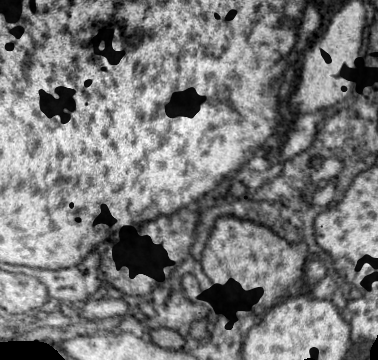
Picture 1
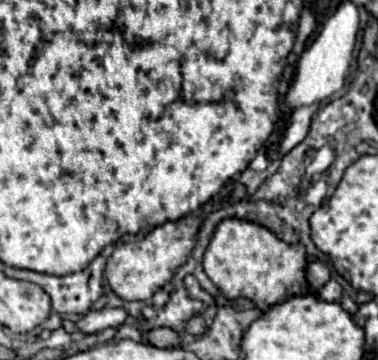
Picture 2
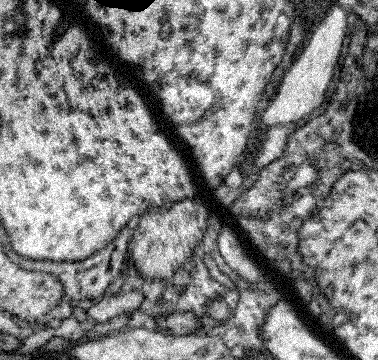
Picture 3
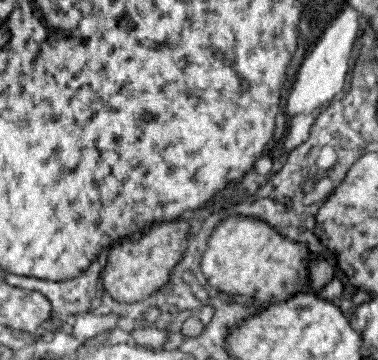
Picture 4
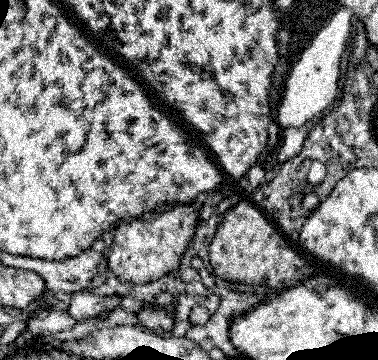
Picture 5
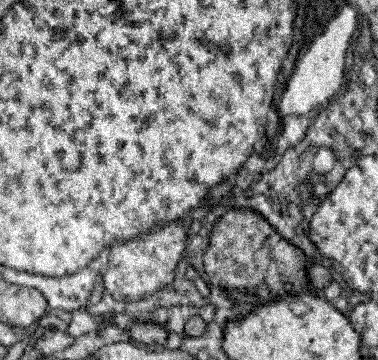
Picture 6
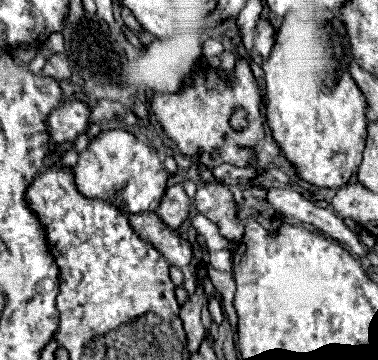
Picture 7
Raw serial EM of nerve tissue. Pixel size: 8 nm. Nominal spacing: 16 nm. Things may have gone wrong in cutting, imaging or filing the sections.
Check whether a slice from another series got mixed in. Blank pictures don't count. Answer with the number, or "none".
7

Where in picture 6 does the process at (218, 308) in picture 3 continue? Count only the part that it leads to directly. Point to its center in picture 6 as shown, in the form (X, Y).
(195, 327)

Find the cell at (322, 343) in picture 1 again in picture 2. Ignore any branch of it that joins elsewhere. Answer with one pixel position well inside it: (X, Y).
(305, 335)

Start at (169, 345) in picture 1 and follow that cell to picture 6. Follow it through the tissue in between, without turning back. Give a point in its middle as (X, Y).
(146, 333)

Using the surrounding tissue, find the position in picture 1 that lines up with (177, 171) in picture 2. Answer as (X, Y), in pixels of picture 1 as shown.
(168, 169)

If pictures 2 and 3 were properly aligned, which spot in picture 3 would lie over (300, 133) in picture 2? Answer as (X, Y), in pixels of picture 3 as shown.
(276, 150)

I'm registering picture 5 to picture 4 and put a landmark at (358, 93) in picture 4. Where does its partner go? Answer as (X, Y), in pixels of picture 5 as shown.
(351, 103)

